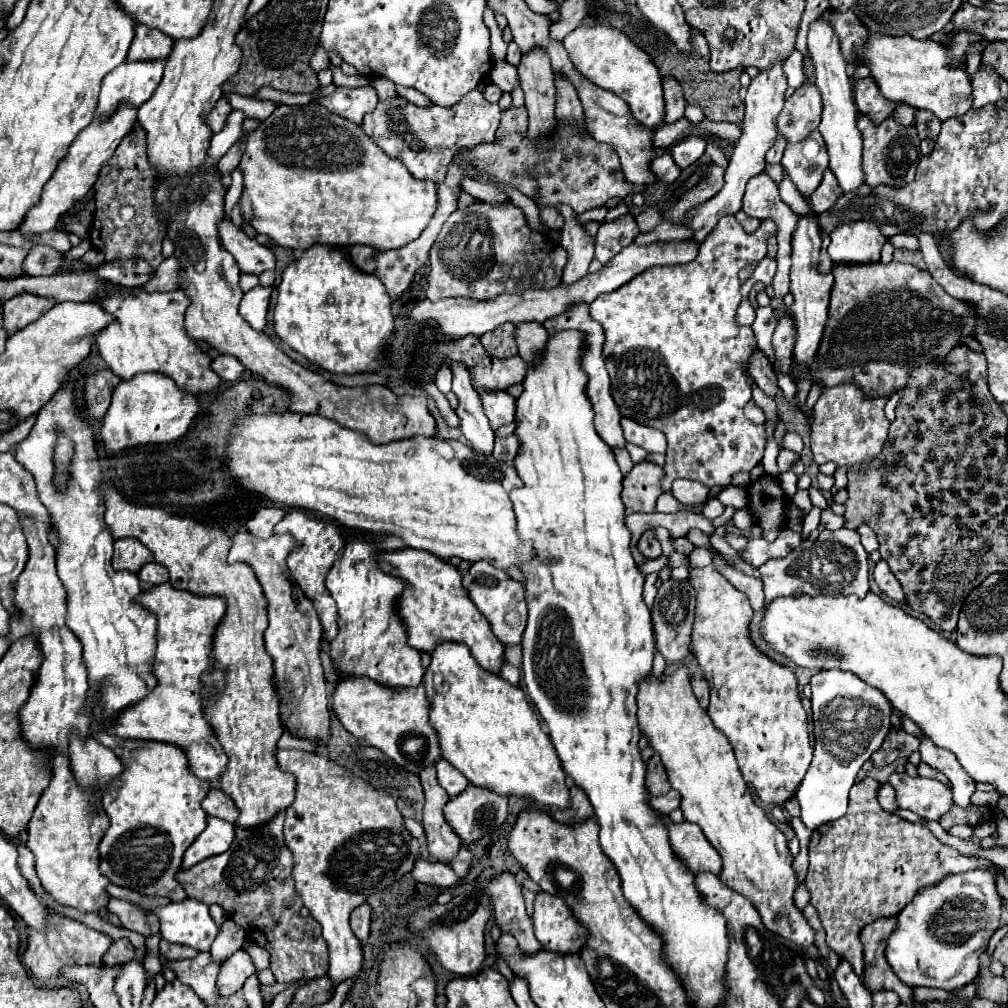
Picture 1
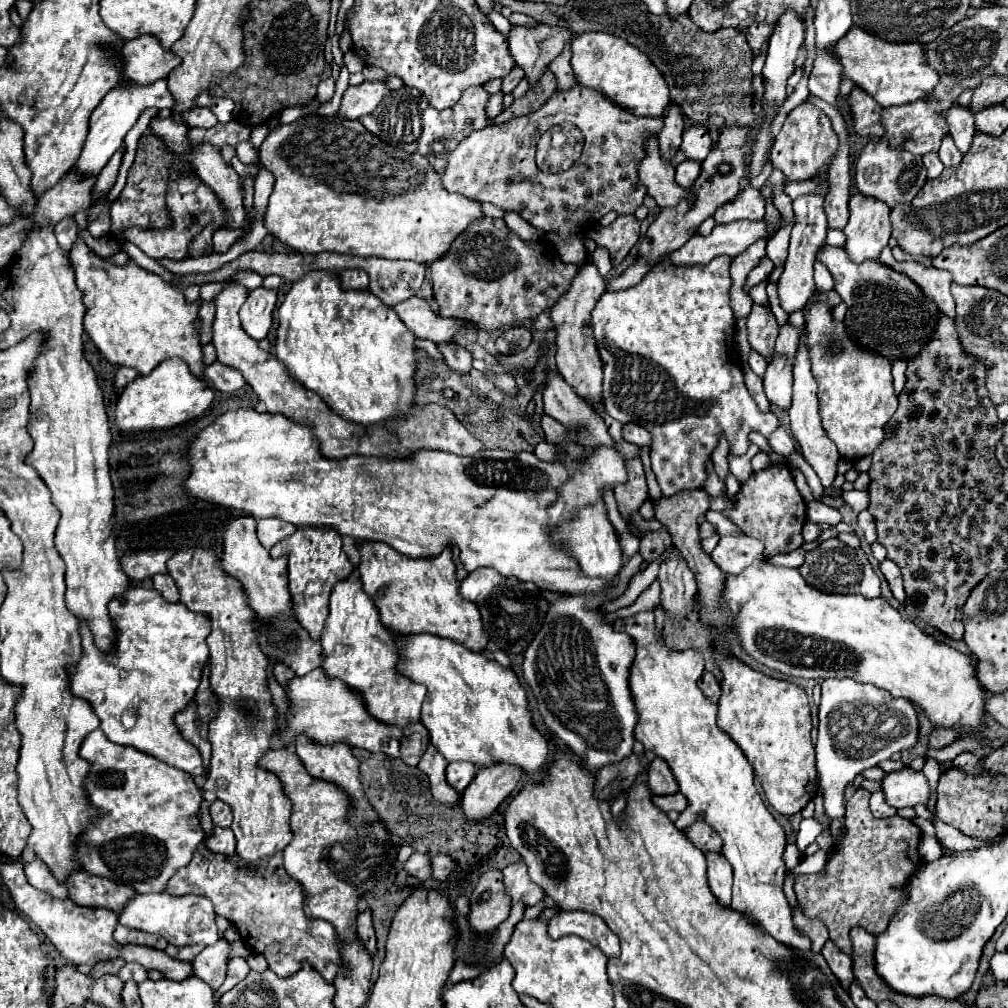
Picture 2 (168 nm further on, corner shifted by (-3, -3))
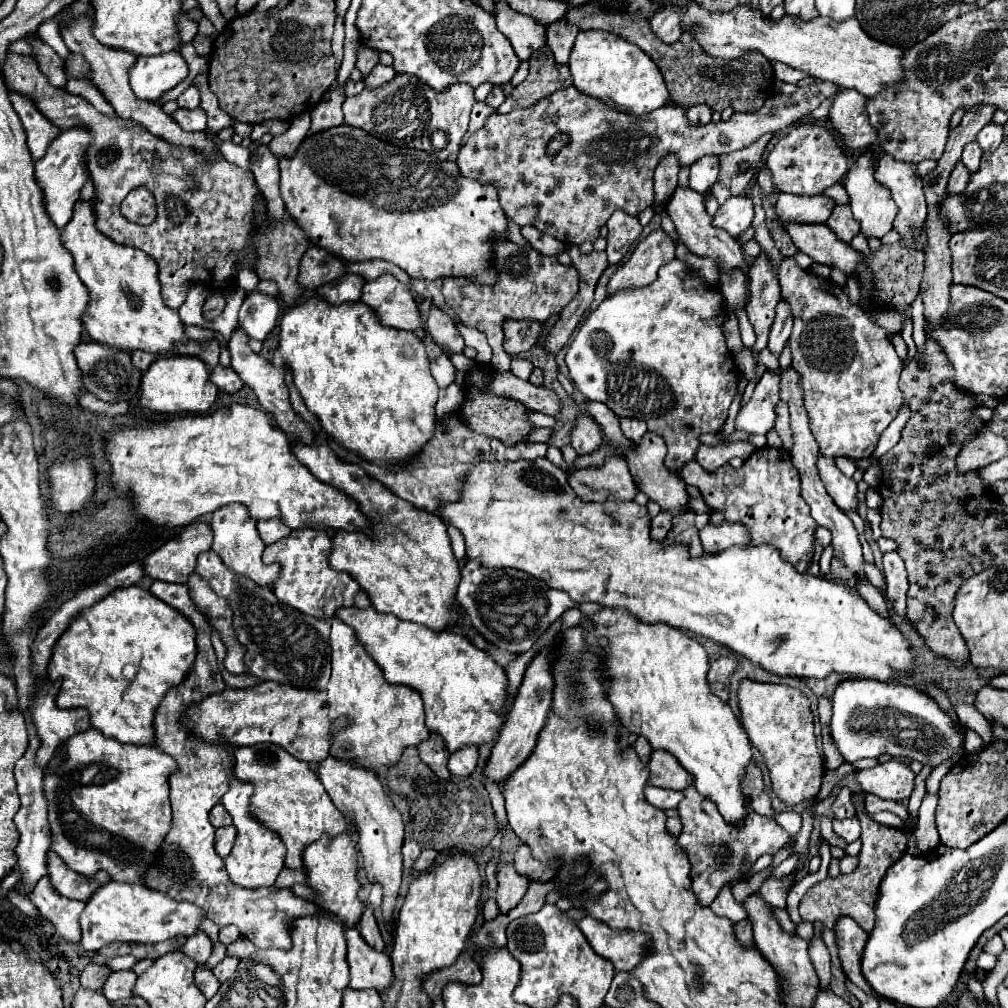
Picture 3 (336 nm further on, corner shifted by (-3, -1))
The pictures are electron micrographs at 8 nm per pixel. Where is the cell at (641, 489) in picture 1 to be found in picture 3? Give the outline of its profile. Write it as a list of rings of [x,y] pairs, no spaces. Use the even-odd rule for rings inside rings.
[[[613,456],[601,468],[575,470],[569,476],[569,484],[585,502],[605,502],[605,500],[633,500],[637,494],[635,482],[629,474],[627,460]]]

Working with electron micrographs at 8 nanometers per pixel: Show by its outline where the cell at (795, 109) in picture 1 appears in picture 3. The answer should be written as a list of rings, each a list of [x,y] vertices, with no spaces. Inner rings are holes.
[[[805,122],[797,124],[783,140],[775,144],[775,148],[769,152],[767,168],[773,174],[773,182],[779,188],[779,192],[787,194],[821,194],[825,188],[839,182],[847,172],[847,158],[837,144],[837,138],[833,132],[829,132],[819,122]]]

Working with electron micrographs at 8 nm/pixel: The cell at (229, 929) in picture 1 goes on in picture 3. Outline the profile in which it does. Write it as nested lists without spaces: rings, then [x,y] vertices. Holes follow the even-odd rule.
[[[205,964],[197,966],[197,970],[195,970],[195,982],[197,982],[199,990],[205,994],[205,998],[213,998],[215,992],[219,990],[219,980],[213,976],[213,972]]]

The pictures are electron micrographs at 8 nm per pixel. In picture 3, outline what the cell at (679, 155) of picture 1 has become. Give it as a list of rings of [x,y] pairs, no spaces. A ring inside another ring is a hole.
[[[699,104],[699,106],[689,108],[689,110],[687,110],[687,120],[689,120],[691,126],[695,126],[695,124],[697,124],[697,126],[707,124],[707,122],[711,120],[711,110],[709,110],[709,106]]]

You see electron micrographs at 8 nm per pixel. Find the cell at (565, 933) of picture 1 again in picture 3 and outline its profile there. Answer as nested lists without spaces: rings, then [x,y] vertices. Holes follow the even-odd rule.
[[[585,916],[583,920],[579,920],[577,926],[597,954],[609,958],[615,970],[625,970],[625,972],[639,964],[643,956],[643,948],[649,940],[647,934],[639,934],[639,932],[633,932],[633,934],[615,932],[607,924],[591,916]]]

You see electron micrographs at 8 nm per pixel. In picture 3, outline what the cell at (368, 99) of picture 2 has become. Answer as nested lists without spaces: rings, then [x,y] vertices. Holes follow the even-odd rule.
[[[377,64],[377,66],[373,68],[373,72],[371,72],[363,82],[365,82],[365,88],[375,90],[375,88],[379,88],[379,86],[383,86],[383,84],[391,82],[391,78],[393,78],[393,76],[395,76],[395,70],[393,70],[391,66]]]

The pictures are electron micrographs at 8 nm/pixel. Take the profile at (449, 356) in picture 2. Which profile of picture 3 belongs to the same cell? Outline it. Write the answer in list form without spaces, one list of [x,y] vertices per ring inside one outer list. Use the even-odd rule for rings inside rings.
[[[433,306],[429,310],[429,316],[427,316],[427,332],[433,336],[433,342],[437,346],[443,346],[447,348],[447,354],[453,354],[453,352],[463,352],[465,350],[465,342],[455,326],[455,322],[437,306]]]

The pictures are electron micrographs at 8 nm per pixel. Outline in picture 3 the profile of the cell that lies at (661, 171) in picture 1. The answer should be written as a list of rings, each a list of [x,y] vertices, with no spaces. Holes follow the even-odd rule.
[[[703,156],[689,166],[689,188],[703,194],[717,180],[717,174],[719,174],[719,158]]]

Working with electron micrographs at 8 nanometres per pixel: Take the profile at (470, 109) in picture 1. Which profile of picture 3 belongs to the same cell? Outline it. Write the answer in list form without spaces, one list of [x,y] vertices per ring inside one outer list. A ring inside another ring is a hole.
[[[397,74],[391,82],[377,90],[363,90],[357,96],[349,96],[343,102],[343,114],[345,122],[355,128],[363,128],[371,136],[391,142],[395,146],[403,148],[417,148],[435,152],[441,158],[451,160],[463,142],[463,136],[469,128],[469,114],[475,100],[475,90],[467,84],[453,84],[445,92],[435,92],[425,82],[411,74]],[[433,132],[445,132],[447,136],[447,150],[435,150],[431,144]]]

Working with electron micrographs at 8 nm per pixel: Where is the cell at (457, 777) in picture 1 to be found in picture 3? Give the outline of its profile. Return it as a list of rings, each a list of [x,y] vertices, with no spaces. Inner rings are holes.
[[[465,746],[463,750],[457,750],[451,754],[449,758],[449,772],[453,776],[471,776],[473,770],[477,768],[477,760],[479,760],[479,754],[477,754],[477,748],[475,746]]]

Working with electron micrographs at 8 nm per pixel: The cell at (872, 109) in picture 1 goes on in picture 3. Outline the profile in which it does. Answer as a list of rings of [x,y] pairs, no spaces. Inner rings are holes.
[[[843,88],[837,92],[835,102],[829,110],[833,128],[843,136],[843,142],[855,150],[867,148],[877,140],[877,132],[869,124],[865,104],[867,98],[863,94]]]

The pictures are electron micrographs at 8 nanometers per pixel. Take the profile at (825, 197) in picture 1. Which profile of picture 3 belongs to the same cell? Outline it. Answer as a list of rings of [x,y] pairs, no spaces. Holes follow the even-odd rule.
[[[837,204],[835,210],[831,212],[831,218],[825,222],[835,234],[837,238],[841,238],[843,242],[851,242],[851,238],[859,232],[859,222],[853,220],[851,208],[849,204]]]

